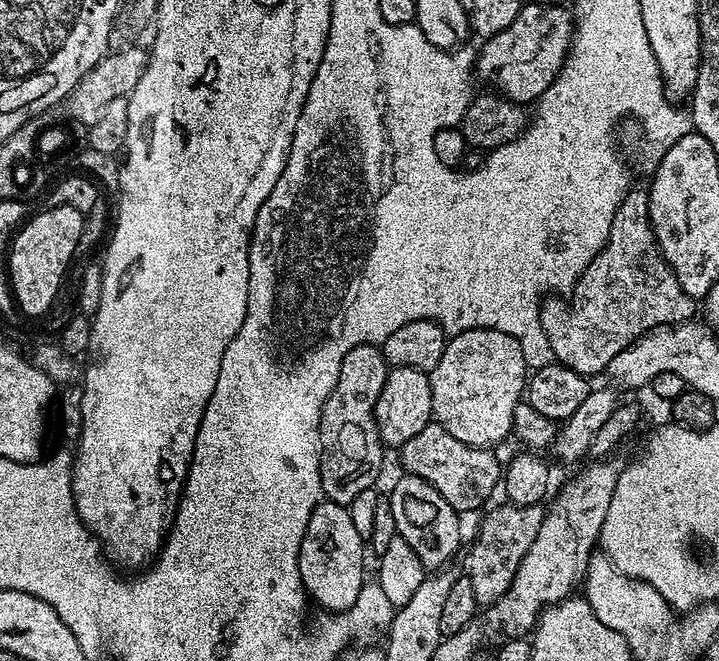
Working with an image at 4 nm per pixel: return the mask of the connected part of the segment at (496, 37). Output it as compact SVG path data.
M525 3L518 18L514 18L502 34L494 34L483 41L484 49L479 49L475 71L479 75L481 72L484 76L492 76L495 91L500 96L521 106L531 105L540 99L562 70L573 31L574 16L569 9L567 12L552 4Z

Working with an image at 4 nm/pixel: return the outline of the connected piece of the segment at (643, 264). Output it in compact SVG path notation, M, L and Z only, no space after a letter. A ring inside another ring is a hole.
M644 198L634 201L633 204L631 204L631 202L625 203L616 211L616 217L612 223L612 229L608 235L608 240L604 244L604 249L593 258L590 262L590 266L584 269L584 273L582 273L580 279L577 280L574 285L574 291L576 291L576 293L573 294L572 301L570 301L569 304L564 300L545 299L540 305L540 325L546 334L546 338L550 342L553 357L555 357L559 363L565 364L568 368L572 368L585 378L591 378L595 372L598 372L598 374L603 373L607 363L610 362L616 354L624 348L630 347L644 333L651 332L652 329L658 328L661 325L676 325L678 323L683 323L689 321L693 317L693 301L684 293L682 286L676 281L676 276L672 273L668 263L664 261L663 256L660 254L660 248L656 244L656 237L652 235L652 223L648 220L648 202L647 199Z

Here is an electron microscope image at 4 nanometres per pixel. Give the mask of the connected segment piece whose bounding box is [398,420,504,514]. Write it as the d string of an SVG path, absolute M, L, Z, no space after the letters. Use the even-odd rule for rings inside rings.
M432 420L422 432L418 432L401 446L398 455L409 475L430 482L452 509L467 514L480 507L483 509L494 488L497 489L501 483L504 468L496 454L491 449L470 447L454 439L444 427Z

